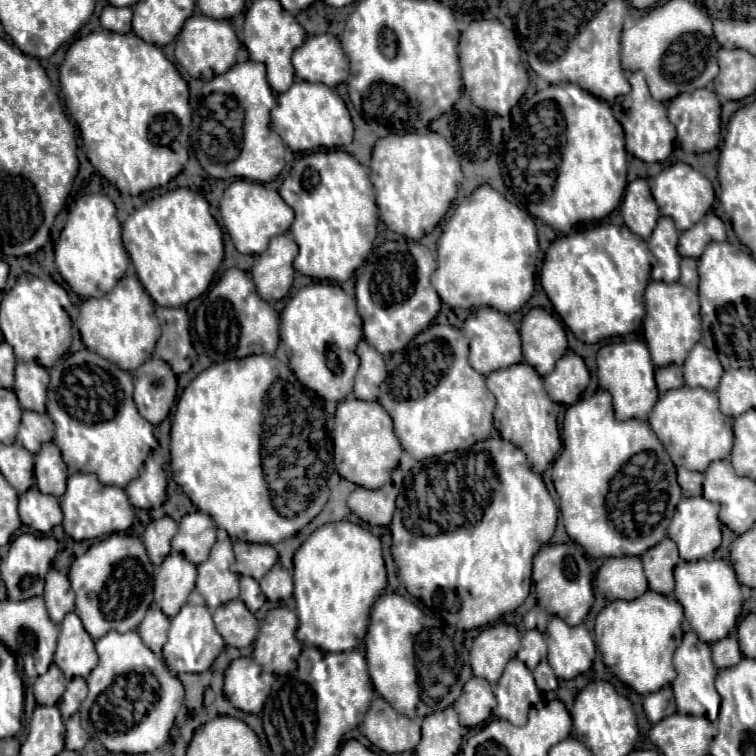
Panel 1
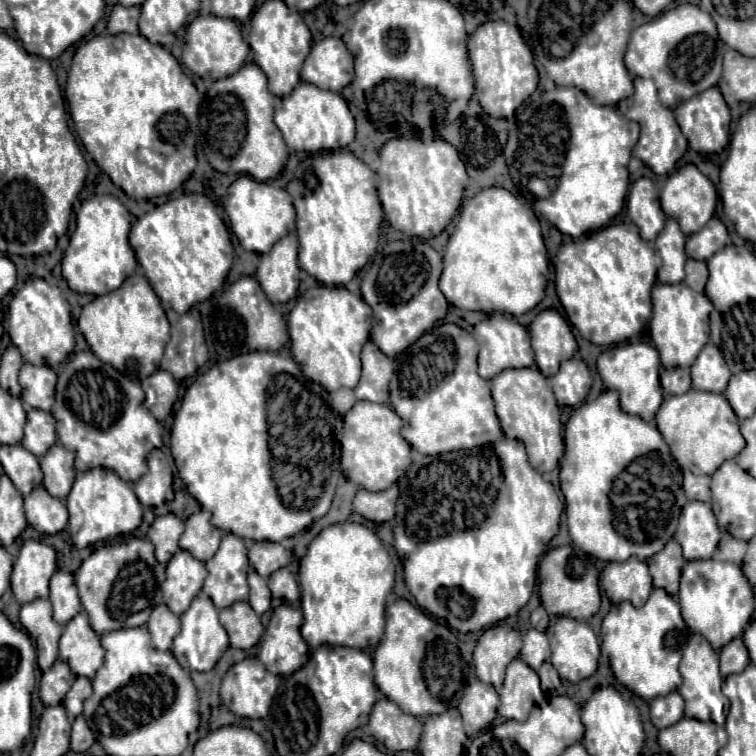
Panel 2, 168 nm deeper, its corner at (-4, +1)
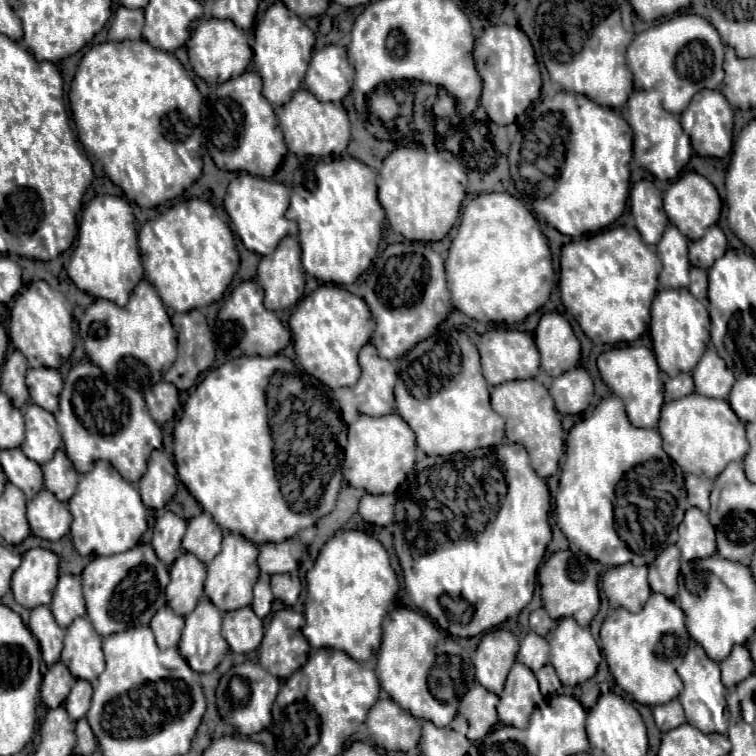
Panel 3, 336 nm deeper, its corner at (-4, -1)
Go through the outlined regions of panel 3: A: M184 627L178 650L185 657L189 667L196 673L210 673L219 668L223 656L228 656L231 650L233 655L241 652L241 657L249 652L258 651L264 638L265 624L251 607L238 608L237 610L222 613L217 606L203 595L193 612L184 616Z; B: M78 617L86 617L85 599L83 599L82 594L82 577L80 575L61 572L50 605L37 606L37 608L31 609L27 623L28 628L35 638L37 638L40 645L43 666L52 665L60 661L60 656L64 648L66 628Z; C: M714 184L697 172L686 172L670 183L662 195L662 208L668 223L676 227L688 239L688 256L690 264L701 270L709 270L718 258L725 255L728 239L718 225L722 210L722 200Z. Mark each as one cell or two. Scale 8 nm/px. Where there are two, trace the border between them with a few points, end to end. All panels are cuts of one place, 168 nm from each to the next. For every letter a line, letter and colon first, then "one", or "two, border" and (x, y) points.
A: two, border (223, 614), (221, 616), (221, 635), (230, 649)
B: two, border (50, 605), (49, 610), (54, 620), (65, 629)
C: two, border (717, 223), (711, 225), (698, 239), (688, 241)

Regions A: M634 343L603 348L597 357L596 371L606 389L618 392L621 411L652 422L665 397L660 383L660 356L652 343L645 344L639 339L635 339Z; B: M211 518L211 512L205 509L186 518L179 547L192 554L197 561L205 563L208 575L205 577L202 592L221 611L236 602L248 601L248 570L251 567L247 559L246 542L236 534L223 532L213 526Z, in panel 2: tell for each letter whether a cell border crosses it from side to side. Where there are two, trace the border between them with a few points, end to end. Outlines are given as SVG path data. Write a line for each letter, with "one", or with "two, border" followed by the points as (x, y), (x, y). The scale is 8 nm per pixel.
A: one
B: two, border (223, 532), (216, 552), (203, 562)

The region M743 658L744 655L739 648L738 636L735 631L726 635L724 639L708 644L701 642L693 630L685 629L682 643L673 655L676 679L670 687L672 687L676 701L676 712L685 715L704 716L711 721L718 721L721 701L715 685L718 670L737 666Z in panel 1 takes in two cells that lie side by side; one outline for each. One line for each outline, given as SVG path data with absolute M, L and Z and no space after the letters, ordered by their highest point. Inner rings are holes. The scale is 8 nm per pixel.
M685 629L682 643L673 655L673 665L676 679L670 687L672 687L676 701L676 712L704 716L711 721L718 721L721 699L715 685L718 669L715 668L712 658L711 644L701 642L693 630Z
M735 631L726 635L724 639L711 644L711 651L715 668L718 670L737 666L741 659L744 658Z

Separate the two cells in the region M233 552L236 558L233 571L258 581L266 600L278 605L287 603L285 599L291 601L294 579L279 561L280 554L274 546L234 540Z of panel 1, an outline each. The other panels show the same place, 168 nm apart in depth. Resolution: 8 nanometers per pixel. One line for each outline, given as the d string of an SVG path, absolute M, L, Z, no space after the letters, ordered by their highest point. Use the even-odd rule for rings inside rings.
M234 540L233 552L236 558L232 567L233 571L236 571L241 577L249 576L258 582L280 560L280 554L276 548L268 544Z
M280 561L273 566L272 570L269 570L268 574L259 582L260 589L266 600L283 605L287 603L285 599L291 601L294 591L294 579L293 576Z

